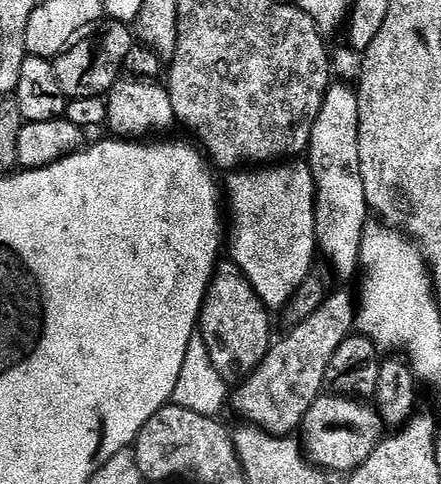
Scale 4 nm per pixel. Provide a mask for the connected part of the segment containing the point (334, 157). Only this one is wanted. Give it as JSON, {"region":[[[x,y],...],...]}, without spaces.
{"region":[[[333,83],[327,89],[325,99],[321,103],[321,111],[317,115],[317,123],[313,123],[313,135],[311,136],[311,144],[308,145],[305,154],[307,165],[311,168],[311,174],[315,180],[315,239],[317,242],[317,249],[320,254],[325,256],[326,264],[331,266],[332,274],[336,278],[339,277],[343,281],[351,281],[360,276],[361,273],[361,243],[363,236],[369,224],[369,210],[367,208],[367,200],[365,199],[365,183],[361,183],[361,143],[359,142],[359,95],[354,88],[351,89],[347,85],[339,85]]]}

